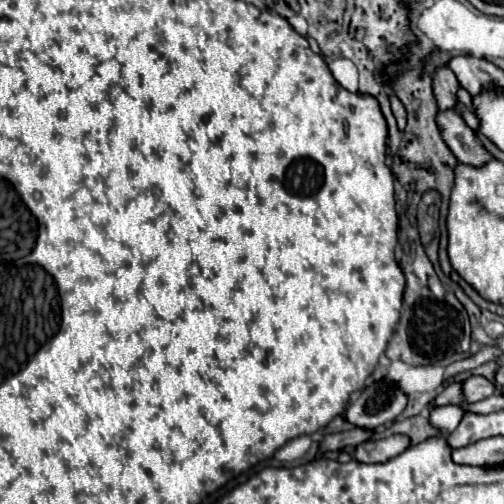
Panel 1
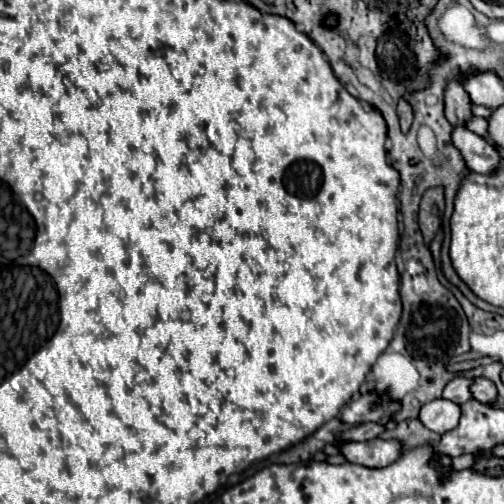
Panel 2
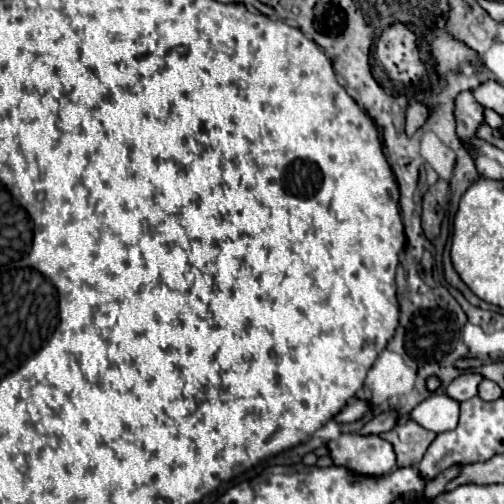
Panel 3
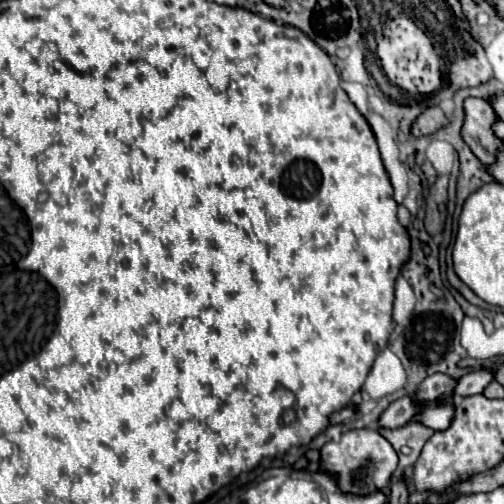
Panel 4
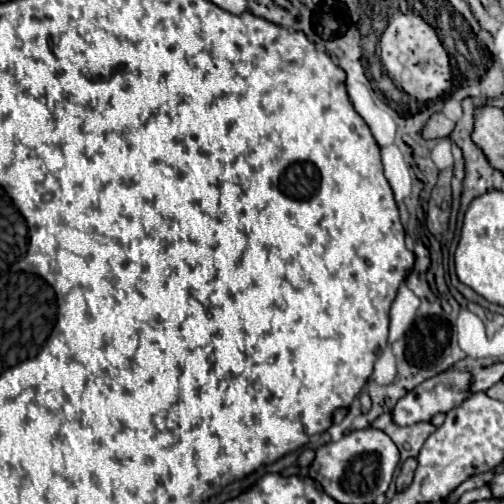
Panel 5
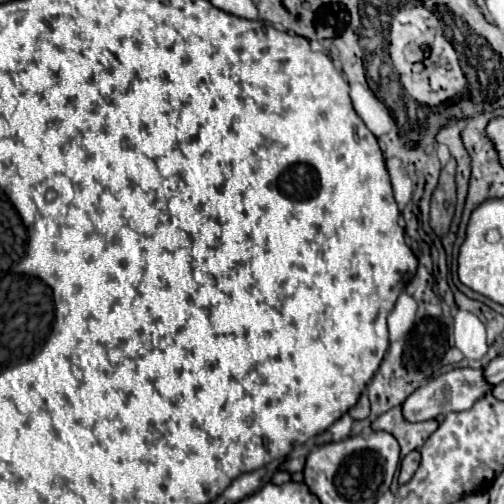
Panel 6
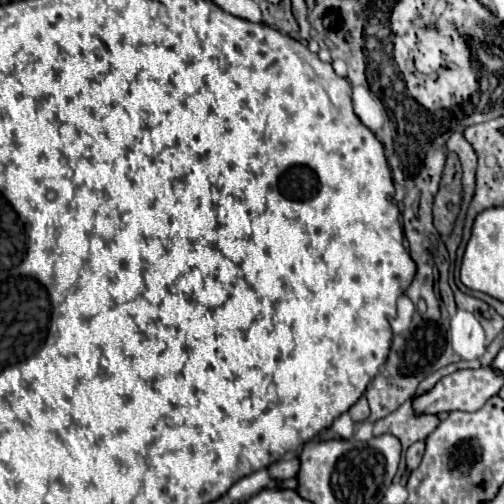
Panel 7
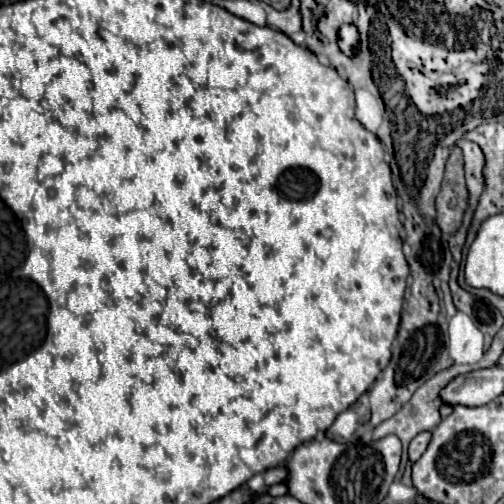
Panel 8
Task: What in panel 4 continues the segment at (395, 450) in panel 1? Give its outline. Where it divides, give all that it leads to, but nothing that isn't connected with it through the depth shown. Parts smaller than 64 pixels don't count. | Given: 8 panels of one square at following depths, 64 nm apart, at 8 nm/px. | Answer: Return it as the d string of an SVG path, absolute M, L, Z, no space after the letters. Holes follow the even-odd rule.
M374 428L344 432L340 442L326 442L320 448L320 472L332 474L336 486L344 494L370 496L374 492L382 492L388 486L396 466L398 466L396 450Z

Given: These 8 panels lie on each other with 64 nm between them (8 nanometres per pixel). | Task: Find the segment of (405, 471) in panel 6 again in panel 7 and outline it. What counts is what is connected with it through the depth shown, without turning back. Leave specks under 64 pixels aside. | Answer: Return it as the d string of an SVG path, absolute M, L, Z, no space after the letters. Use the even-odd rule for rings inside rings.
M424 440L414 442L414 444L406 450L406 464L408 464L408 472L410 472L410 470L414 470L414 468L420 464L422 454L424 454Z

